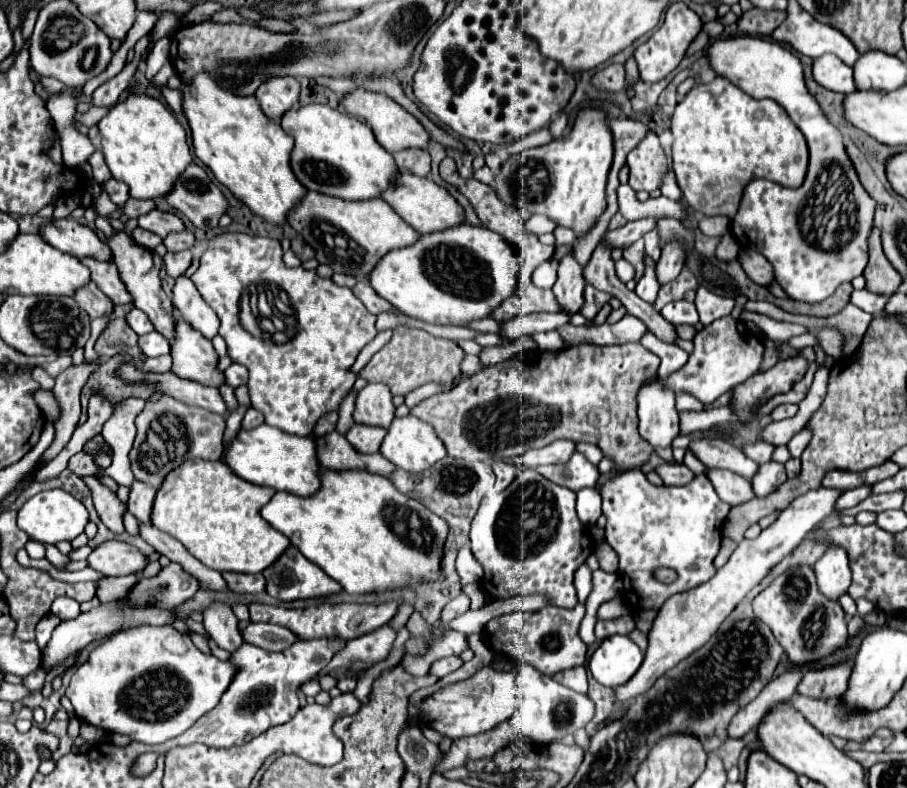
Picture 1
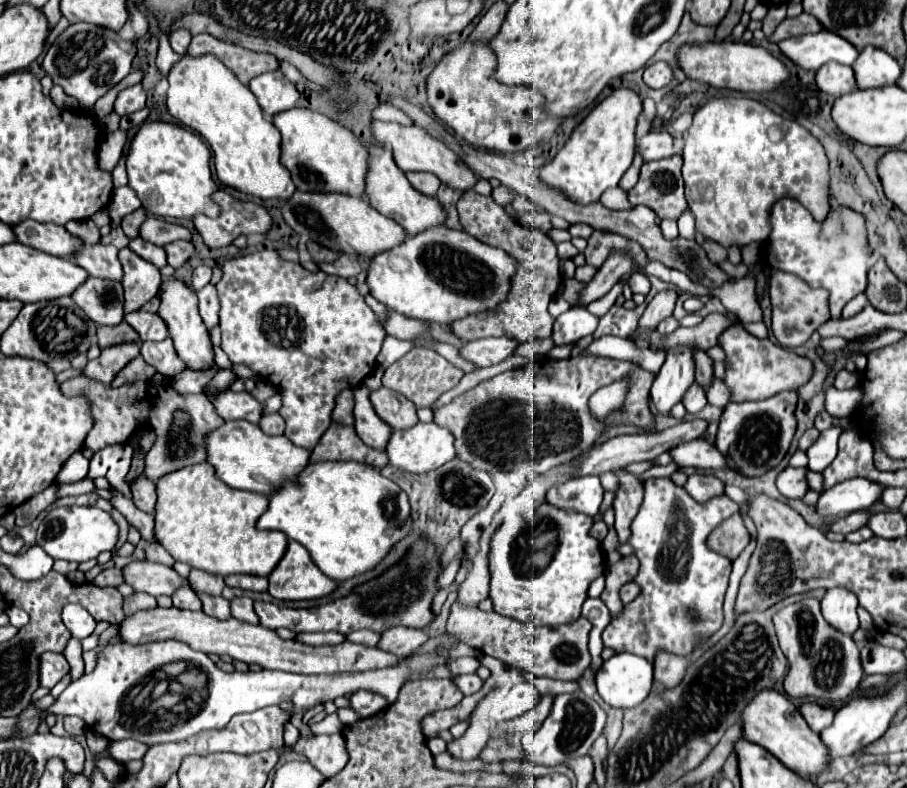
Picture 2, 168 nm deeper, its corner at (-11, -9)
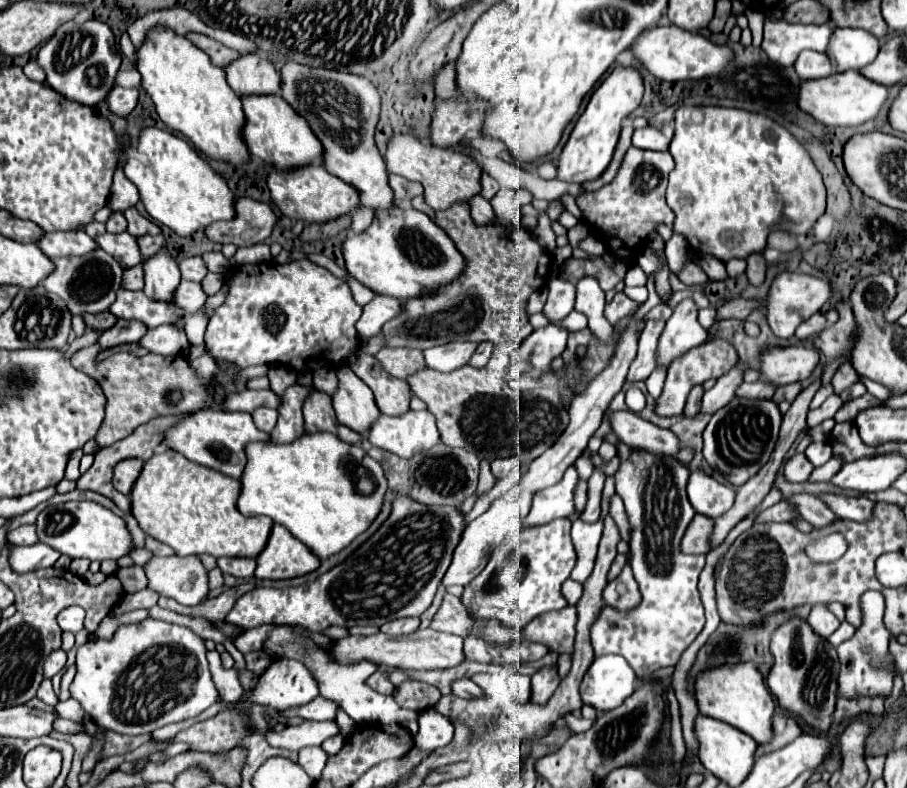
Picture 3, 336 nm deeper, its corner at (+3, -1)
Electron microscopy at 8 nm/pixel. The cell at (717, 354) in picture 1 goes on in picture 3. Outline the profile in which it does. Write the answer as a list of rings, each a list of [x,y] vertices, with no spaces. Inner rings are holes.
[[[814,346],[770,348],[762,356],[760,380],[766,380],[774,386],[802,382],[812,376],[818,362],[820,362],[820,350]]]

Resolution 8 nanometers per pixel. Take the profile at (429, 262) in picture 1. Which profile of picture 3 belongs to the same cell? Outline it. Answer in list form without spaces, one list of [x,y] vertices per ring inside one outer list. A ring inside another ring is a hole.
[[[412,206],[376,210],[372,224],[364,232],[348,236],[342,242],[342,256],[346,270],[356,280],[378,294],[388,294],[398,300],[428,294],[462,274],[462,254],[454,250],[454,242],[446,238],[446,232],[434,220]]]

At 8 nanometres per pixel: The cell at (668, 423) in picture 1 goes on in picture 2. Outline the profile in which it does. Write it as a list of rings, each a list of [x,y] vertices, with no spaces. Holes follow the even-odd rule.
[[[680,346],[680,350],[670,350],[664,366],[656,374],[650,398],[662,416],[670,416],[672,406],[682,402],[686,390],[694,384],[694,360],[692,348]]]

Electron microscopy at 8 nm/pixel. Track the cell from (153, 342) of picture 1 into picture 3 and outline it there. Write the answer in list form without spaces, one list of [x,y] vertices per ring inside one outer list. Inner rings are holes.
[[[166,324],[166,326],[158,326],[158,328],[150,328],[146,332],[146,336],[140,340],[140,344],[144,348],[148,348],[154,354],[182,354],[190,344],[186,338],[186,332],[174,324]]]

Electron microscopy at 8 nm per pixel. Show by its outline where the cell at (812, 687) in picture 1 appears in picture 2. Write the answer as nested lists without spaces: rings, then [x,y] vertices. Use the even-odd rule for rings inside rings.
[[[804,702],[800,706],[800,712],[804,714],[804,718],[806,718],[808,726],[812,726],[812,730],[822,732],[824,728],[828,728],[832,724],[836,708],[834,706],[820,706],[816,702]]]

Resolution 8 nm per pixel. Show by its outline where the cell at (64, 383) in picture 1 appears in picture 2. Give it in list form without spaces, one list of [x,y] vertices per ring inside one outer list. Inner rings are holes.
[[[124,344],[124,346],[110,346],[108,350],[102,350],[102,354],[96,360],[90,360],[82,374],[90,380],[110,384],[114,376],[140,354],[140,344]]]

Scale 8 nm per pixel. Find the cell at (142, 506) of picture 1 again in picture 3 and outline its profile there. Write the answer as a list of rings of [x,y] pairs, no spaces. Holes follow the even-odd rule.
[[[126,458],[122,462],[118,462],[114,466],[114,476],[112,476],[112,484],[114,488],[118,488],[122,494],[130,494],[132,486],[138,478],[138,474],[142,472],[142,460],[140,458]]]

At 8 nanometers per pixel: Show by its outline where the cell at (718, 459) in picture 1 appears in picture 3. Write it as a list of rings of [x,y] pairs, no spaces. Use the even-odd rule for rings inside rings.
[[[630,410],[610,412],[608,422],[612,432],[616,432],[622,442],[634,448],[650,450],[652,454],[676,454],[678,452],[678,438],[664,428],[658,428]]]

